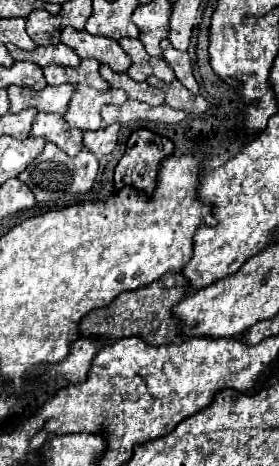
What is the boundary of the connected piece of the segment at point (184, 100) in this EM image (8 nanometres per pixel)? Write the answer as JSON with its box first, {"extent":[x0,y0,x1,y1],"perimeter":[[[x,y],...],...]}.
{"extent":[147,76,209,114],"perimeter":[[[149,76],[147,78],[149,86],[161,88],[165,92],[165,102],[173,108],[173,110],[183,110],[187,114],[203,114],[209,108],[209,102],[201,96],[193,96],[179,80],[173,80],[169,84],[165,84],[163,80]]]}

